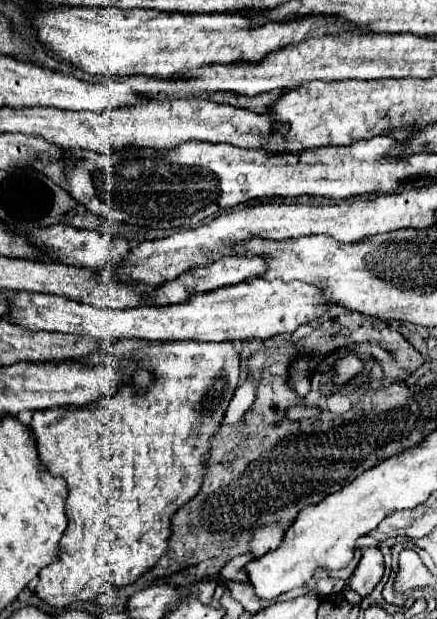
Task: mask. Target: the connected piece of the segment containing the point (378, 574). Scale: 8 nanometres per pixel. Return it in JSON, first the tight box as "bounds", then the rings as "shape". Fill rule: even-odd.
{"bounds":[348,547,384,597],"shape":[[[364,547],[362,549],[362,559],[360,559],[354,575],[350,577],[348,585],[360,597],[366,597],[380,583],[382,575],[384,575],[384,557],[382,557],[382,553],[376,547],[374,549]]]}

